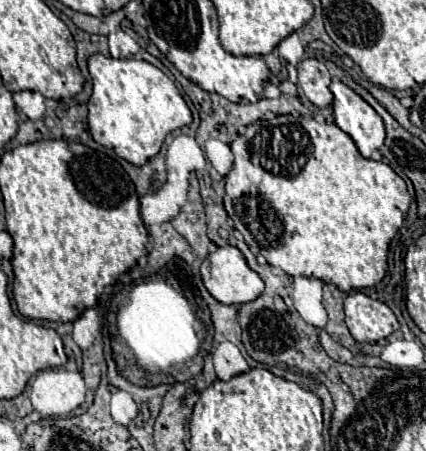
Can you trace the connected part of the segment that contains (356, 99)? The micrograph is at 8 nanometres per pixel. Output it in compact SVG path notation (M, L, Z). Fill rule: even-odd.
M338 78L332 80L330 90L334 94L332 108L336 126L350 134L364 158L370 158L374 150L382 148L386 138L382 118L362 96L342 84Z

